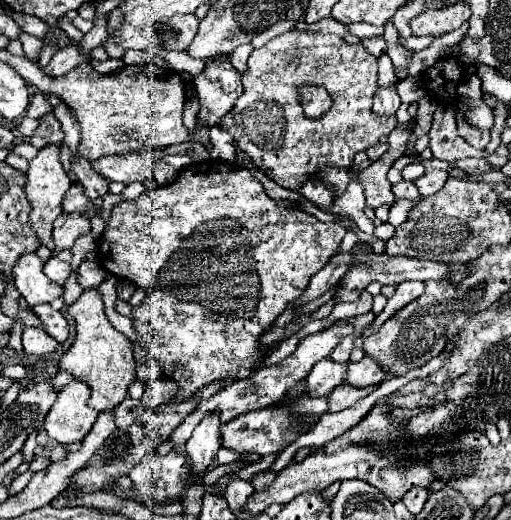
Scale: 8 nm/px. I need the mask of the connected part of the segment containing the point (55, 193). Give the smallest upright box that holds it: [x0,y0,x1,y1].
[24,147,72,251]

